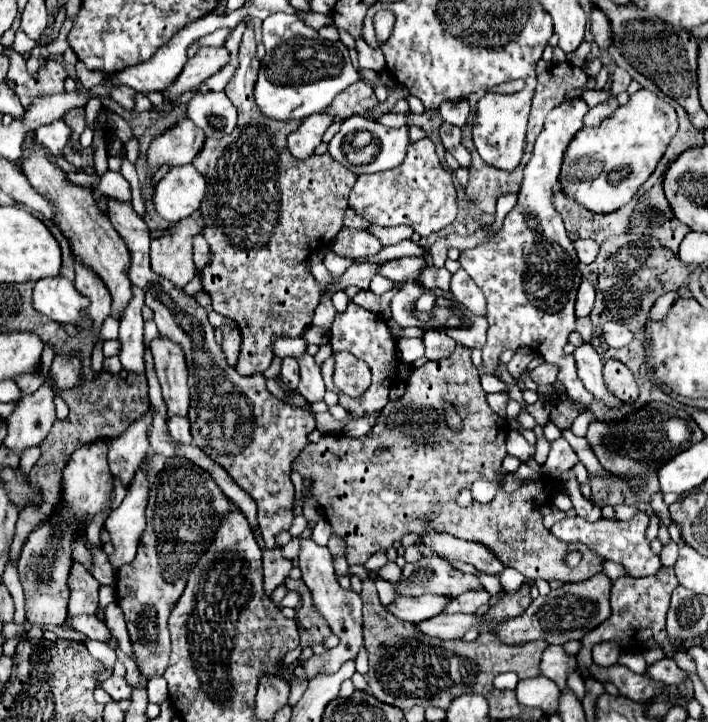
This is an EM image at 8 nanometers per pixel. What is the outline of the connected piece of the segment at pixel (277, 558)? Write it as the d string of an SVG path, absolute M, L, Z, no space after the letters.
M280 546L278 550L266 550L264 552L264 586L268 598L272 598L272 592L284 584L286 576L290 574L292 562L282 556Z

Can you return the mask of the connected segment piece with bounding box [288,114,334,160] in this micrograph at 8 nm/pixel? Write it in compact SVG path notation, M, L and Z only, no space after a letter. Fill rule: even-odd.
M312 114L310 118L304 118L300 128L288 138L290 154L298 160L306 160L308 156L312 156L314 148L322 142L322 136L332 122L334 120L330 120L326 114Z

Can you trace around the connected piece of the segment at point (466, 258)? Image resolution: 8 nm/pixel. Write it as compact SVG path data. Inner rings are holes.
M576 98L556 106L548 114L544 130L536 140L534 156L524 168L524 182L516 208L504 218L500 230L490 234L488 242L460 252L458 258L462 268L470 274L488 300L486 320L490 328L488 342L482 350L484 370L492 374L494 368L500 366L500 354L506 348L516 350L528 346L536 354L544 356L548 364L558 366L558 382L566 386L568 398L584 406L588 406L594 396L582 388L574 358L564 354L568 336L576 330L574 300L582 282L582 274L578 270L580 262L574 254L572 240L564 230L564 222L560 214L554 212L552 194L554 188L560 186L558 174L564 152L574 134L582 128L582 118L588 110L588 104L582 98ZM528 220L532 220L532 228L528 226Z

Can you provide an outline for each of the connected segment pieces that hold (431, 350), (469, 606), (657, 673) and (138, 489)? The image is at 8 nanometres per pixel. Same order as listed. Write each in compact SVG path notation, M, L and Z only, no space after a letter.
M424 330L422 342L424 342L424 356L428 360L448 358L456 346L456 342L452 338L446 338L446 334L442 334L438 330Z
M482 588L482 590L468 590L466 594L454 598L448 606L446 606L446 614L452 612L464 612L464 614L474 614L480 606L490 602L490 594Z
M662 658L660 662L648 666L646 676L650 676L652 680L660 680L660 682L664 682L668 686L678 686L684 680L690 680L690 674L684 672L682 668L678 668L672 658Z
M138 470L134 474L134 480L128 488L124 502L104 522L114 544L114 554L108 556L108 562L112 564L114 570L118 570L124 564L130 564L136 556L138 538L142 536L142 530L146 526L144 508L148 486L150 486L150 472Z

